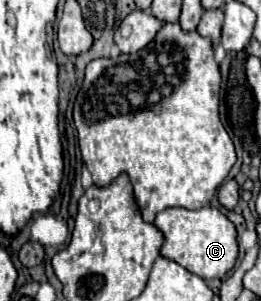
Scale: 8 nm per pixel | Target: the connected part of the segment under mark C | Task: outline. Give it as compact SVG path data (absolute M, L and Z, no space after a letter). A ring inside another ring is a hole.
M172 207L156 215L154 225L164 233L166 243L162 245L162 255L184 265L188 271L196 273L202 279L220 279L232 271L238 259L238 241L234 223L216 207L202 207L198 211Z

